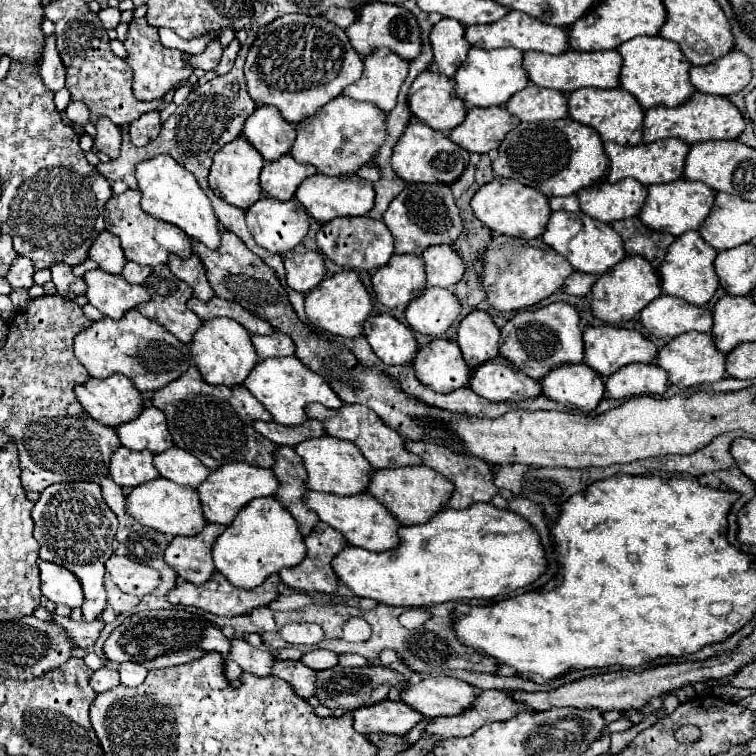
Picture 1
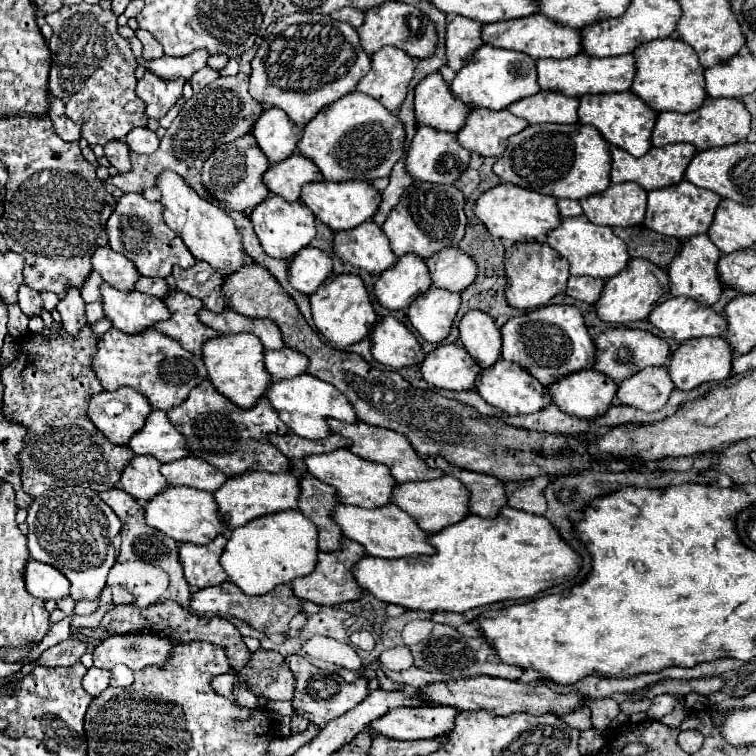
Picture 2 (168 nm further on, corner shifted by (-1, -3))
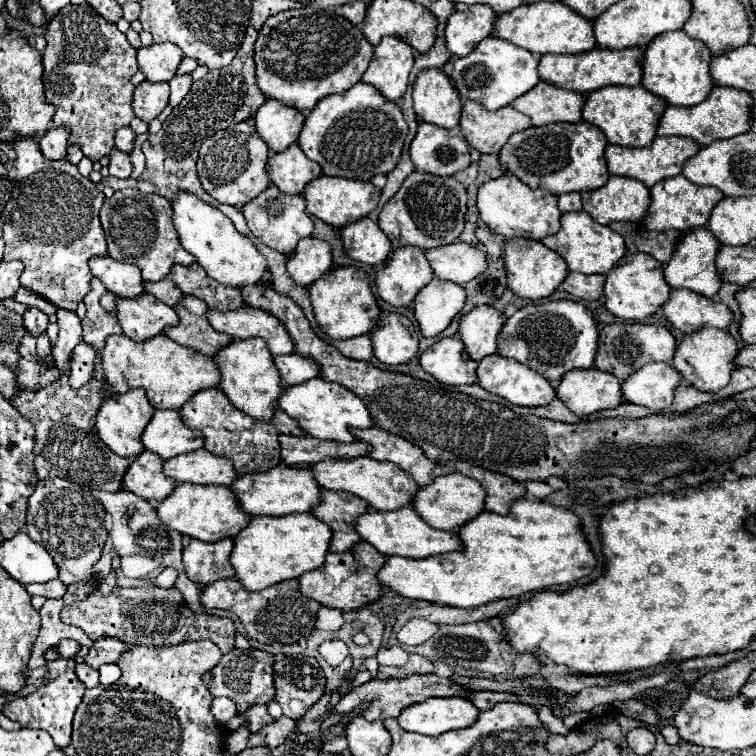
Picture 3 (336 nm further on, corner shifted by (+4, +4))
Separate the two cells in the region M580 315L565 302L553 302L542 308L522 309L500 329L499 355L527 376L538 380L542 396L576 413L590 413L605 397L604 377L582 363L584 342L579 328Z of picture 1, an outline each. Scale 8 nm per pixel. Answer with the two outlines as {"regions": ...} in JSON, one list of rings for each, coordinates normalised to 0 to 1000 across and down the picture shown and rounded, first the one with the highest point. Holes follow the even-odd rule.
{"regions":[[[[741,398],[717,407],[710,405],[706,410],[690,409],[661,435],[660,470],[712,504],[743,481],[770,480],[772,452],[766,422],[767,417],[762,407]]],[[[743,481],[713,503],[717,524],[762,546],[780,546],[800,525],[799,499],[775,484]]]]}

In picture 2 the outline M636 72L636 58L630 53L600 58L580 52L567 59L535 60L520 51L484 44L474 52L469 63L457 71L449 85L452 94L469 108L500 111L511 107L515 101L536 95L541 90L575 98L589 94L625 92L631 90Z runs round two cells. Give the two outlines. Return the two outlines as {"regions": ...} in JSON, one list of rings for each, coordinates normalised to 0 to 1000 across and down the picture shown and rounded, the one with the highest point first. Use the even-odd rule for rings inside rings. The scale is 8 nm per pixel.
{"regions":[[[[638,60],[620,83],[614,86],[594,110],[598,124],[620,143],[639,143],[661,147],[676,142],[681,134],[702,128],[716,120],[710,106],[709,79],[696,70],[679,65],[667,65]]],[[[767,69],[761,75],[750,75],[750,78],[710,78],[709,89],[710,106],[716,119],[761,130],[779,124],[803,124],[835,119],[843,95],[841,77],[833,70],[794,77]]]]}

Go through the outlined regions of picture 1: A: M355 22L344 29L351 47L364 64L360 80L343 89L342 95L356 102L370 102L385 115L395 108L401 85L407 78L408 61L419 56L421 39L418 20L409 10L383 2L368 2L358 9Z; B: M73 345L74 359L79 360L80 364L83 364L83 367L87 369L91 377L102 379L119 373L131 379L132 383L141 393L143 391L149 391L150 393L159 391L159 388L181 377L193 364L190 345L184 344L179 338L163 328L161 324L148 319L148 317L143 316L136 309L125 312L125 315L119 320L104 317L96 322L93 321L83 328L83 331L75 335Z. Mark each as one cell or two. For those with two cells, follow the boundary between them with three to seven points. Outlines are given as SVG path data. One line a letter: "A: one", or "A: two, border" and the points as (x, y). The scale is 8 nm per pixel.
A: two, border (362, 59), (378, 47), (386, 47), (407, 61)
B: one

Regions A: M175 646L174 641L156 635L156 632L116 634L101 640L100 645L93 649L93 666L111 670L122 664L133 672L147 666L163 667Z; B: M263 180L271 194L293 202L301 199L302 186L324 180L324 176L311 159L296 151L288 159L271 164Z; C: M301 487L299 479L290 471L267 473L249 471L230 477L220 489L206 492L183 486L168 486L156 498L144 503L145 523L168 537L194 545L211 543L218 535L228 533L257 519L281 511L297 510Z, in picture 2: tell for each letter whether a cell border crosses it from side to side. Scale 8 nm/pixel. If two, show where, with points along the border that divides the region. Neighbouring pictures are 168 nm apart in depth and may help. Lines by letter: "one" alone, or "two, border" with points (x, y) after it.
A: one
B: one
C: two, border (213, 492), (213, 498), (219, 515), (230, 528)

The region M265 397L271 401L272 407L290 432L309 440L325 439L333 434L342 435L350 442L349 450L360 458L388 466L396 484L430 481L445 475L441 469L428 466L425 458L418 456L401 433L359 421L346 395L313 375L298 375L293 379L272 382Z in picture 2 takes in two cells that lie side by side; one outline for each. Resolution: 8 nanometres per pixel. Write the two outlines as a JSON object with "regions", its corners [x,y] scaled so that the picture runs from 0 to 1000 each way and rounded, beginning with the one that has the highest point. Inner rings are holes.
{"regions":[[[[410,495],[360,505],[352,516],[351,525],[358,530],[360,538],[365,541],[368,550],[381,563],[384,571],[402,581],[422,582],[440,575],[434,554],[446,554],[464,561],[475,558],[466,533],[455,520]]],[[[434,554],[434,562],[438,565],[440,574],[452,575],[452,578],[462,582],[462,595],[466,595],[476,606],[513,616],[524,640],[569,636],[589,628],[583,620],[566,616],[562,606],[554,604],[550,595],[542,590],[540,581],[536,581],[534,575],[525,570],[487,562],[487,560],[480,560],[479,557],[464,561],[446,554]]]]}

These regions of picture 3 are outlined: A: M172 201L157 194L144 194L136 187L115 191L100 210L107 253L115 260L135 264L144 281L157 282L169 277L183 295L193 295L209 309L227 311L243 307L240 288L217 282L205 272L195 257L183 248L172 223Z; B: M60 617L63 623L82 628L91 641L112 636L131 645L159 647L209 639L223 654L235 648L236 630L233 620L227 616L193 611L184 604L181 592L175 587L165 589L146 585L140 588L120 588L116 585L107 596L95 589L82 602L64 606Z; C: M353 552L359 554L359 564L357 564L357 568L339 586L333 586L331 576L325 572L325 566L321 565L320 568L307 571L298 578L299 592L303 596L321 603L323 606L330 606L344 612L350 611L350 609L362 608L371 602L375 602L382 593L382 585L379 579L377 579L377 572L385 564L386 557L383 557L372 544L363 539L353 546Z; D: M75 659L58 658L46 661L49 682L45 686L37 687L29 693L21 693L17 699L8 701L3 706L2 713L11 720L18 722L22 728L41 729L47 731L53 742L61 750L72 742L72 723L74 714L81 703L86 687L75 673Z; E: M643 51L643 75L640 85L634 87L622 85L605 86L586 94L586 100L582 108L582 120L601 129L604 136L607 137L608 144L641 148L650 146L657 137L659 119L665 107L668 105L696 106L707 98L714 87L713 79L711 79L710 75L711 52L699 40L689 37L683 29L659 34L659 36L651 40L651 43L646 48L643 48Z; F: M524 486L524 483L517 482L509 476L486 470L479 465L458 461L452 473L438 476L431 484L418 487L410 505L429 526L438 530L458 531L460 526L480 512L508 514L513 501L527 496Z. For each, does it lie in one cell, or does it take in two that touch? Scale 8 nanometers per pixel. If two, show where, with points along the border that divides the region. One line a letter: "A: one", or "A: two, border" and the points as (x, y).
A: two, border (195, 261), (186, 265), (176, 263), (168, 271), (168, 276)
B: one
C: one
D: one
E: two, border (640, 85), (642, 84), (668, 104)
F: two, border (455, 469), (475, 479), (485, 490), (483, 499), (484, 510)

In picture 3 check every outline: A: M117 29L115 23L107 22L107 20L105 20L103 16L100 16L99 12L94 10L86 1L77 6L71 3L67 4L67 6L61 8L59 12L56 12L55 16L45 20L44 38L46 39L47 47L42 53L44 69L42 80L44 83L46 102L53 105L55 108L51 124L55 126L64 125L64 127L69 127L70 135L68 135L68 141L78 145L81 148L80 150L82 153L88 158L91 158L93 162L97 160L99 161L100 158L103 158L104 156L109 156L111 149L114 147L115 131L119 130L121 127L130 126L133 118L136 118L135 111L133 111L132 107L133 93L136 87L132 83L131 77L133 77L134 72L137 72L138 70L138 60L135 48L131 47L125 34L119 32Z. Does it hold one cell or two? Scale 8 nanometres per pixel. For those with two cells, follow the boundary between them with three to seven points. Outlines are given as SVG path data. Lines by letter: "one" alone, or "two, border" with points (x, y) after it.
A: one

